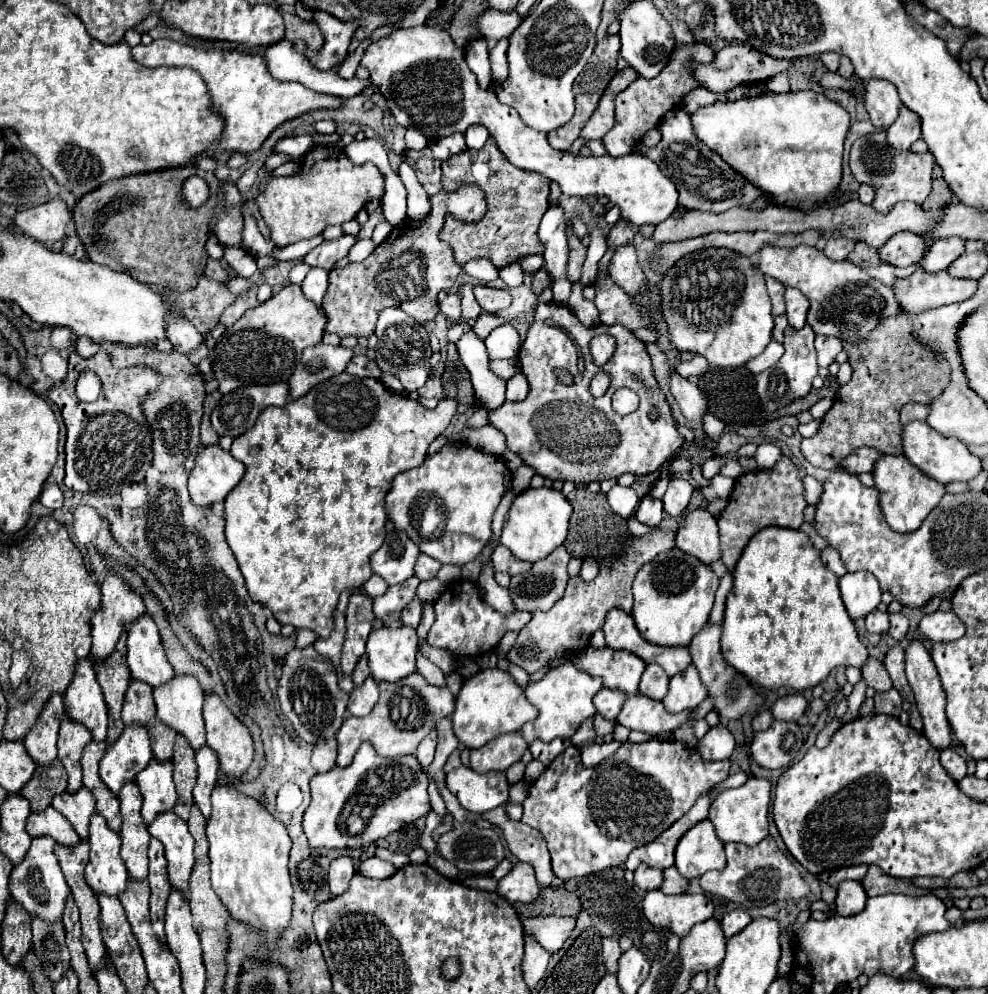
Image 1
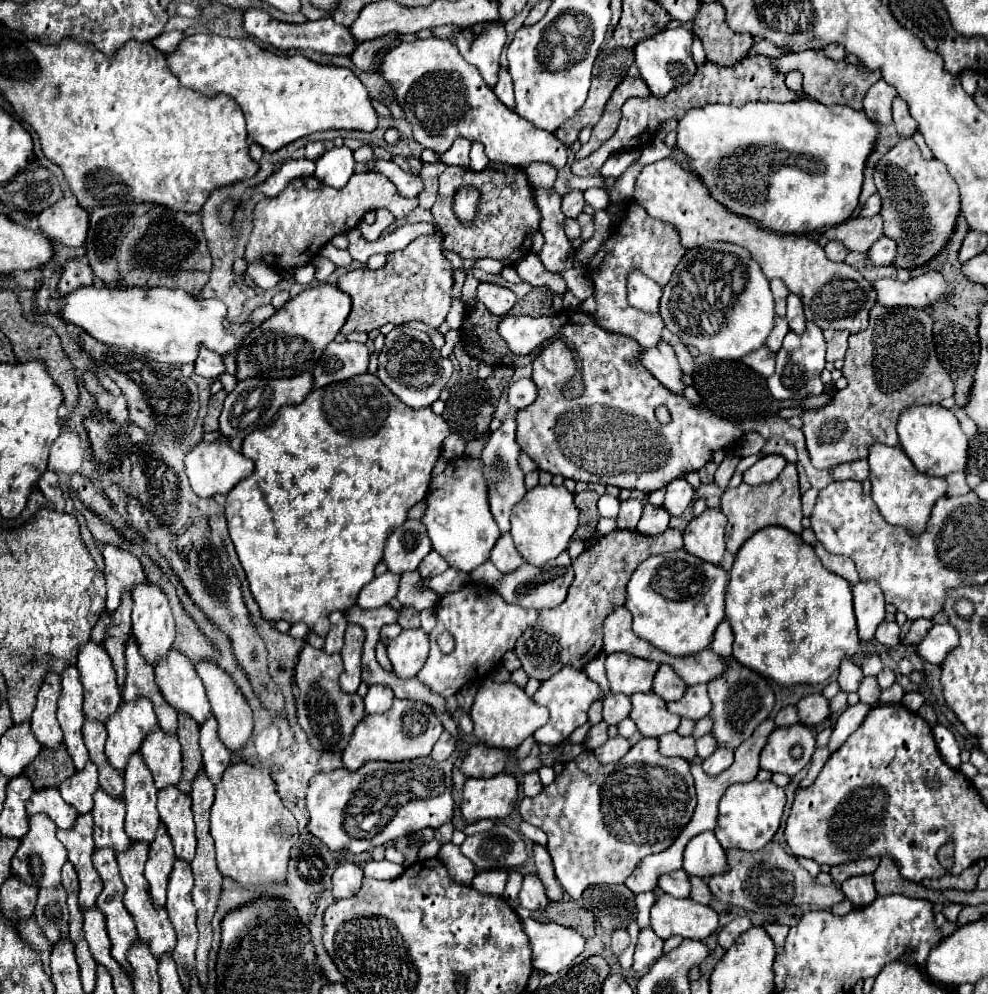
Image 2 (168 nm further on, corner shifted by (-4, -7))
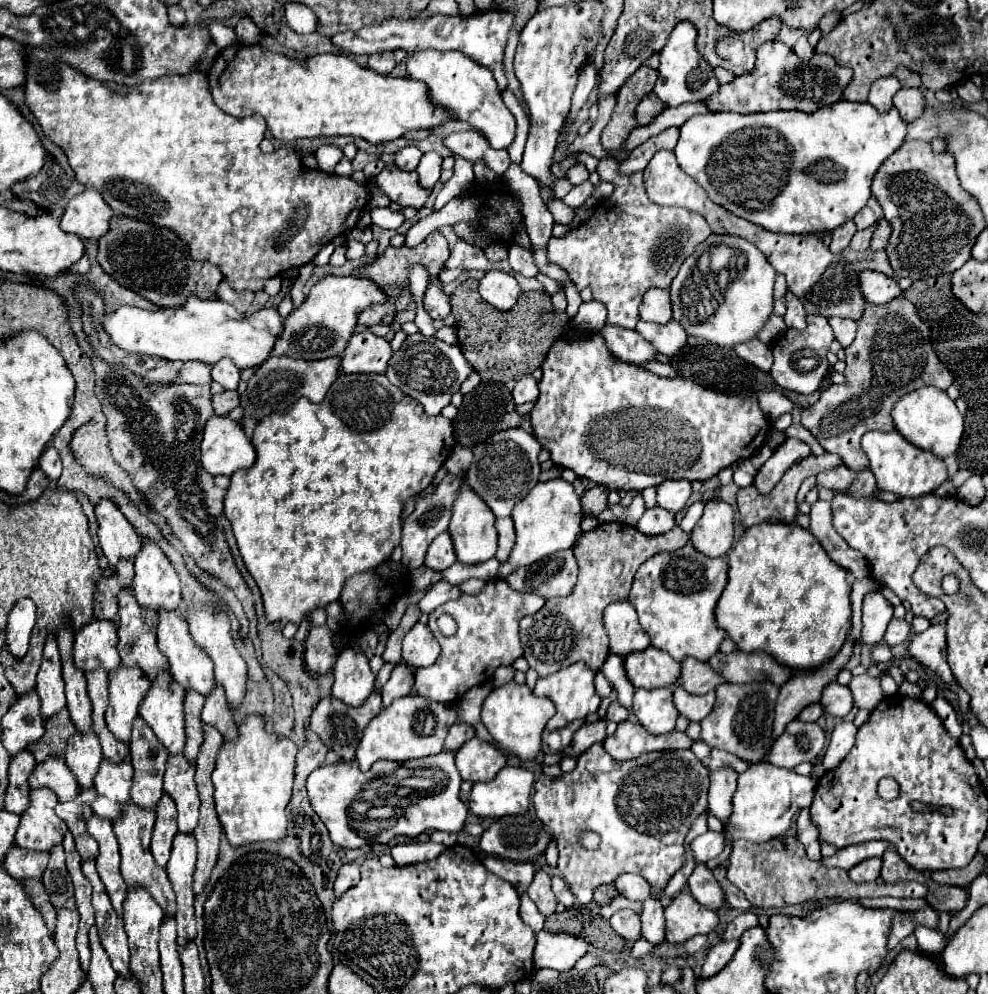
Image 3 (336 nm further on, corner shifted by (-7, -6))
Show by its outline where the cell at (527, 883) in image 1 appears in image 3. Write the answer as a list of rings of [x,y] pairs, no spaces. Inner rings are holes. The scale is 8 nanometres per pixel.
[[[538,870],[536,876],[534,876],[534,882],[530,884],[528,888],[528,896],[536,902],[538,910],[544,914],[544,916],[550,916],[556,912],[556,896],[550,888],[550,876],[544,872],[544,870]]]

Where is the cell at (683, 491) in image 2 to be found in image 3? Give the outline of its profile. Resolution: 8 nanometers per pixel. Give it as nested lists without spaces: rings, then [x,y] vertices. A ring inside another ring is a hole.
[[[666,480],[656,488],[656,504],[664,510],[680,512],[692,494],[688,480]]]

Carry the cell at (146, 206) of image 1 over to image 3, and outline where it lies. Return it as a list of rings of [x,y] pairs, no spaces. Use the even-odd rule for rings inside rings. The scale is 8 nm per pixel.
[[[114,216],[110,220],[110,230],[98,240],[98,262],[100,266],[124,288],[134,290],[146,300],[170,308],[170,302],[194,294],[202,300],[216,296],[218,284],[224,280],[224,274],[218,266],[208,262],[194,262],[188,246],[170,230],[156,228],[146,222],[132,218]]]

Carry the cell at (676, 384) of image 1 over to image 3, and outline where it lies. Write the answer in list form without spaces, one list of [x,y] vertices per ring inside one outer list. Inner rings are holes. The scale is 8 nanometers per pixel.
[[[604,326],[600,330],[608,350],[622,362],[642,364],[656,358],[656,350],[636,330],[622,330],[620,326]]]

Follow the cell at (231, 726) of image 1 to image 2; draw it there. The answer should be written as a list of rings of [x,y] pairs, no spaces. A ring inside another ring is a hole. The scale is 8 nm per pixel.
[[[197,663],[195,665],[203,685],[205,685],[205,691],[207,691],[207,699],[211,703],[211,709],[213,709],[213,715],[217,719],[217,725],[219,725],[219,739],[223,741],[223,745],[233,751],[233,753],[239,753],[241,749],[245,749],[247,741],[251,739],[251,731],[253,731],[253,717],[251,717],[251,707],[247,705],[247,701],[243,699],[243,695],[239,693],[237,685],[233,683],[233,679],[221,671],[215,663]]]

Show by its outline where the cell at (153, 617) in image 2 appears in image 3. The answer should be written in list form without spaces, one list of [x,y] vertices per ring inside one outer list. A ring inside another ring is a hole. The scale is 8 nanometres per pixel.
[[[142,538],[142,550],[136,556],[132,588],[138,604],[152,610],[178,610],[182,604],[180,582],[168,556],[150,538]]]

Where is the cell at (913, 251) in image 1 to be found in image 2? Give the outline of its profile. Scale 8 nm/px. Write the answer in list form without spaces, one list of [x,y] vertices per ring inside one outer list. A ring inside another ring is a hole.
[[[883,235],[883,239],[879,239],[871,249],[869,249],[869,259],[875,265],[893,265],[895,261],[895,251],[897,251],[897,243],[889,237]]]

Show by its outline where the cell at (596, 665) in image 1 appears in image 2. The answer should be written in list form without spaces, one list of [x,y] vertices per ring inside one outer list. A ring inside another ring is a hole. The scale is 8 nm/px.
[[[609,653],[605,659],[607,679],[611,693],[649,693],[653,675],[659,669],[659,663],[645,661],[627,653]]]

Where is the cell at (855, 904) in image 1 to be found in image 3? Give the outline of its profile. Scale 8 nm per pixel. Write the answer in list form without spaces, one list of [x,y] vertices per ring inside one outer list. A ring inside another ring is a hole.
[[[866,858],[866,862],[850,868],[850,878],[854,882],[876,882],[880,878],[880,868],[882,868],[882,858]]]

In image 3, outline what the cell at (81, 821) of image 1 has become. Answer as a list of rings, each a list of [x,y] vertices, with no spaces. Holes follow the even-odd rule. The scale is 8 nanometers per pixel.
[[[92,728],[86,734],[78,734],[78,730],[72,734],[66,748],[66,762],[74,772],[80,788],[94,786],[94,776],[102,762],[102,748]]]

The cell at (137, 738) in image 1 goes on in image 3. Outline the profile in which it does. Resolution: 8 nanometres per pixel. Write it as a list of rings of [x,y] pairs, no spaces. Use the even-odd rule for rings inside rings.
[[[120,664],[114,674],[108,674],[108,682],[106,724],[118,740],[130,742],[132,722],[138,716],[140,700],[150,688],[150,680],[136,666]]]

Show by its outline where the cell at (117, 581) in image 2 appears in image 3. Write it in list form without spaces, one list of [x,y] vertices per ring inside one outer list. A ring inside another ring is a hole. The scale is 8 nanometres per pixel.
[[[102,498],[96,504],[94,512],[98,520],[100,546],[108,558],[108,564],[114,568],[120,558],[136,556],[142,548],[142,540],[136,534],[134,526],[130,526],[126,516],[118,510],[118,506],[110,498]]]

